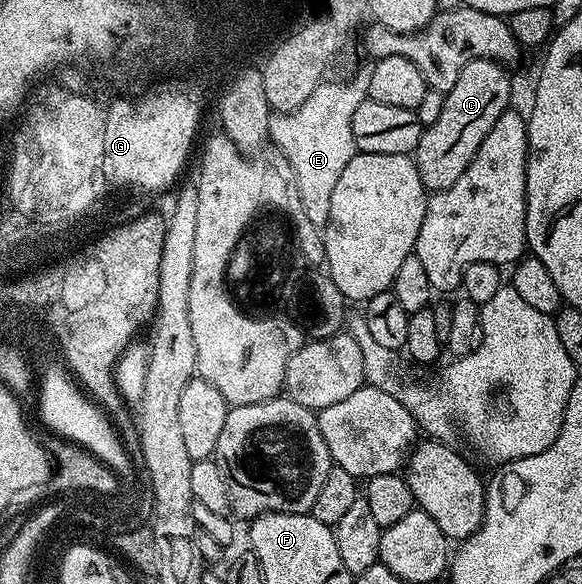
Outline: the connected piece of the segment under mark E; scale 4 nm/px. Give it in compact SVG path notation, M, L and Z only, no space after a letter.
M364 67L351 81L323 80L300 107L289 113L271 112L269 140L275 141L279 151L286 156L304 211L308 219L312 219L312 223L319 227L325 226L330 218L332 191L344 167L348 167L354 158L356 150L352 139L352 115L356 115L356 107L367 100L369 91L370 69Z

